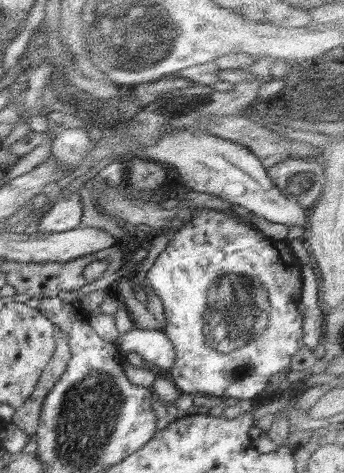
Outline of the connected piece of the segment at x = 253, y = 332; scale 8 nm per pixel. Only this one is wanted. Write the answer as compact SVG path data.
M197 204L192 208L190 220L183 224L176 232L170 234L167 246L156 258L154 264L145 272L145 286L143 291L157 294L163 302L163 331L171 339L175 347L175 364L165 374L175 386L184 393L195 395L196 392L209 394L209 396L220 396L236 398L239 400L257 401L262 395L263 390L273 386L276 379L281 378L290 371L291 356L305 346L302 339L303 334L303 315L299 313L298 303L301 302L302 278L301 261L295 257L290 242L285 239L273 240L267 238L259 229L252 228L237 220L233 214L226 214L219 210L212 210L208 205Z

